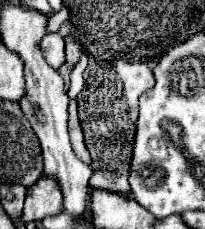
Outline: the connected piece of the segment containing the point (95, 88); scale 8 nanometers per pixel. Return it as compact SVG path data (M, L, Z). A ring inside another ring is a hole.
M90 59L86 71L84 71L84 89L80 91L80 95L76 97L78 101L78 113L80 113L80 123L82 123L82 131L84 131L84 143L86 143L86 149L92 157L92 163L90 167L94 169L92 171L92 177L88 181L88 187L94 191L94 189L106 189L106 191L114 191L114 193L122 193L126 197L132 197L132 191L130 191L130 183L128 183L128 173L130 173L130 161L132 161L132 147L134 147L134 135L136 135L136 119L138 119L138 97L148 91L150 87L154 87L154 73L152 73L152 67L146 65L144 61L120 61L120 59Z

